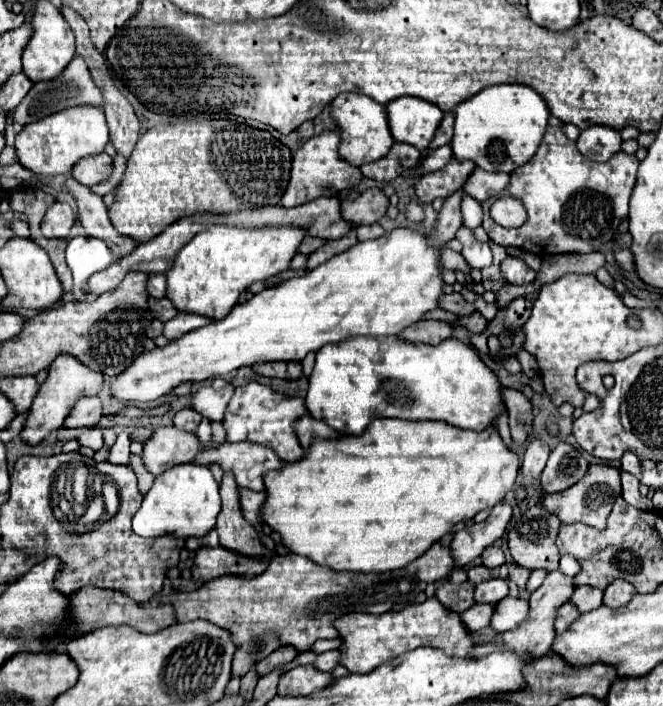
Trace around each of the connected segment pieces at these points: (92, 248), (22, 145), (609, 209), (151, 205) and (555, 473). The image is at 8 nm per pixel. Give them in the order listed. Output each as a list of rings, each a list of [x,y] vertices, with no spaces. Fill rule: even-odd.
[[[75,235],[75,237],[71,237],[71,239],[69,239],[69,245],[67,245],[67,265],[69,265],[69,267],[71,267],[71,271],[73,271],[73,292],[70,294],[65,293],[61,298],[61,301],[49,309],[42,309],[41,311],[17,309],[16,312],[29,319],[29,317],[33,317],[33,315],[37,315],[37,313],[57,309],[57,307],[61,307],[61,305],[71,301],[94,301],[97,296],[93,294],[83,294],[81,290],[81,283],[83,283],[83,281],[87,281],[93,273],[97,273],[97,271],[101,271],[101,269],[107,269],[107,267],[109,267],[111,263],[115,263],[115,261],[117,261],[117,259],[113,257],[113,253],[109,253],[109,247],[107,247],[107,245],[103,245],[103,241],[91,239],[91,237],[87,237],[87,235]]]
[[[73,107],[61,113],[53,113],[37,123],[29,123],[15,137],[17,161],[37,175],[69,173],[73,165],[89,155],[97,155],[109,141],[109,129],[103,109],[97,107]]]
[[[547,127],[537,155],[511,173],[509,185],[501,195],[511,195],[525,203],[527,221],[517,229],[497,225],[491,215],[491,199],[483,201],[483,229],[495,245],[519,247],[535,255],[557,253],[593,253],[617,233],[617,227],[627,219],[629,197],[635,185],[639,161],[635,155],[623,151],[615,153],[609,161],[597,163],[583,157],[573,141],[569,141],[561,127]]]
[[[225,119],[155,125],[139,137],[131,157],[127,159],[127,169],[115,189],[115,201],[109,207],[109,219],[119,233],[145,243],[157,237],[177,219],[195,213],[233,213],[243,209],[279,205],[281,195],[285,193],[289,183],[289,173],[291,151],[269,131],[251,129],[245,123]]]
[[[559,443],[543,469],[541,475],[541,487],[545,493],[557,493],[563,489],[569,489],[577,481],[581,481],[587,473],[587,461],[583,455],[571,447],[569,443]]]

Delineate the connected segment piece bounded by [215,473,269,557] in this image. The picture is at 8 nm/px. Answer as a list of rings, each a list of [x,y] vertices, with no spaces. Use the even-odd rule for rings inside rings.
[[[233,473],[223,475],[221,483],[221,499],[223,507],[217,517],[217,533],[219,533],[219,545],[223,545],[229,551],[237,551],[239,555],[249,555],[249,557],[261,557],[269,553],[255,531],[255,527],[245,521],[241,515],[239,507],[239,493],[237,493],[237,483],[233,479]]]

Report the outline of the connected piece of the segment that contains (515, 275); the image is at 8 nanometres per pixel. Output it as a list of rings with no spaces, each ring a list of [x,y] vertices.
[[[507,257],[501,261],[501,277],[511,285],[531,285],[535,281],[535,271],[529,269],[523,259]]]

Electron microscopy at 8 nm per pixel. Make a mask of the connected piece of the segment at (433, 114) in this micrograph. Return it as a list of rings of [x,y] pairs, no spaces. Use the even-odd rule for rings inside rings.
[[[397,97],[387,103],[393,139],[425,151],[443,119],[443,111],[419,97]]]

